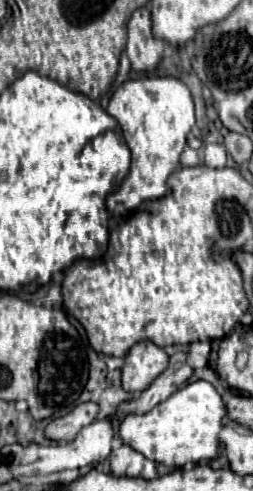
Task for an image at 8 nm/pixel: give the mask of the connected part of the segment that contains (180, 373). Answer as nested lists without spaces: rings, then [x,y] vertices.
[[[180,350],[170,358],[168,368],[140,396],[132,398],[130,402],[122,402],[120,410],[124,414],[146,414],[158,402],[166,400],[172,392],[184,386],[190,376],[192,376],[192,368],[186,364],[186,352]]]

